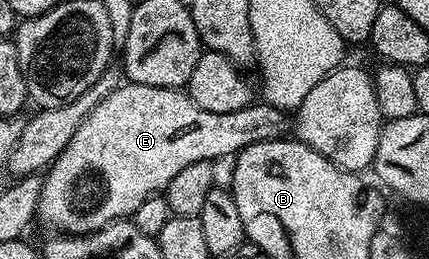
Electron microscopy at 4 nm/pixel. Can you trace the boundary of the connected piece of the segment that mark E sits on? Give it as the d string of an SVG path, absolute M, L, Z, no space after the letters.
M131 82L121 83L119 88L115 88L110 94L106 94L106 98L102 98L102 102L98 102L98 106L94 106L94 110L90 110L90 114L78 126L78 130L74 130L74 136L70 138L70 142L66 142L66 148L62 150L62 154L47 169L46 175L43 177L44 185L42 186L41 197L38 198L37 202L36 216L39 222L41 220L46 227L52 228L48 230L56 234L86 236L89 232L98 232L108 224L131 217L132 213L138 210L138 206L142 206L142 202L146 202L146 198L161 195L164 189L168 187L170 178L176 177L186 166L203 160L219 162L223 156L229 155L228 157L231 157L251 144L287 137L290 132L290 120L289 117L287 120L284 116L287 116L285 109L275 108L263 102L250 103L242 110L230 110L230 114L214 114L210 110L202 110L202 106L195 104L188 96L187 91L179 88L142 86Z

